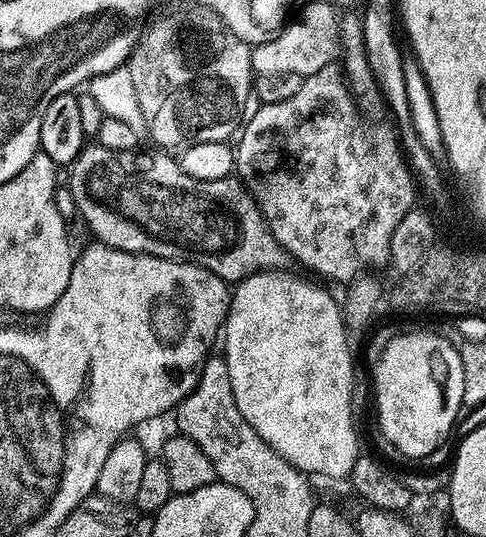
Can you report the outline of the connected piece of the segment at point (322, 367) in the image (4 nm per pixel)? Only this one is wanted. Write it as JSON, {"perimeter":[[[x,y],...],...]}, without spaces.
{"perimeter":[[[265,268],[252,274],[242,282],[236,283],[229,299],[229,315],[225,317],[223,327],[223,342],[225,351],[223,357],[227,364],[227,372],[231,380],[231,392],[235,396],[235,404],[239,412],[243,412],[243,420],[259,432],[261,439],[285,461],[289,461],[296,469],[308,476],[322,474],[325,478],[341,478],[352,475],[355,460],[359,457],[357,450],[357,430],[353,427],[353,406],[349,401],[353,398],[353,350],[349,347],[350,335],[347,333],[345,316],[342,307],[324,290],[313,282],[304,282],[293,274],[280,274],[277,268]]]}

